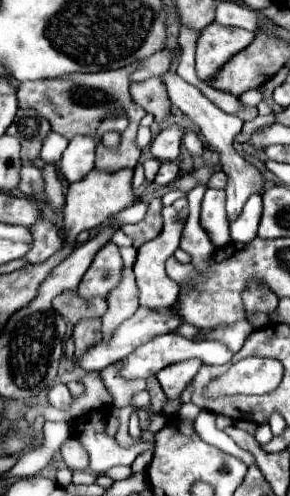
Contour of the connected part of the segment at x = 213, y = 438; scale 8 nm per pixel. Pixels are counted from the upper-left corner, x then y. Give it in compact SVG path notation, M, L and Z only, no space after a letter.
M200 411L200 415L198 415L196 421L194 421L194 429L196 429L196 433L200 435L202 441L206 441L206 443L210 443L210 445L216 445L216 447L222 449L224 453L230 453L230 455L242 459L248 467L254 465L252 453L240 449L224 431L216 429L216 425L214 425L214 415L212 415L212 413Z

